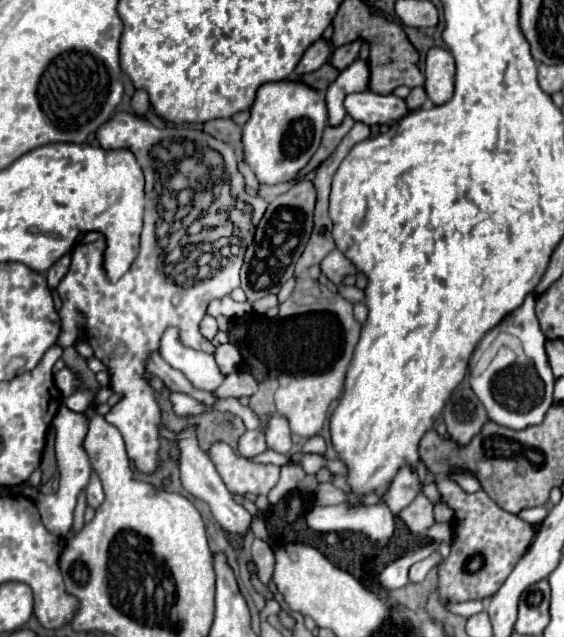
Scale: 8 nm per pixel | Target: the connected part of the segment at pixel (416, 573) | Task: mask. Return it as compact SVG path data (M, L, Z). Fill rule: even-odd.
M412 564L410 572L408 572L410 582L422 582L426 578L426 574L428 574L430 568L432 568L430 564Z

